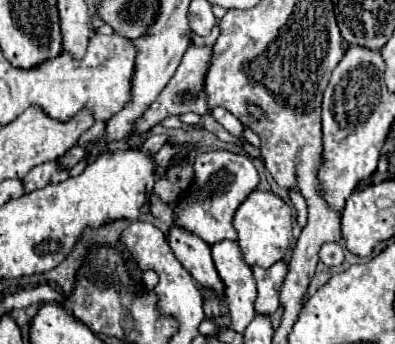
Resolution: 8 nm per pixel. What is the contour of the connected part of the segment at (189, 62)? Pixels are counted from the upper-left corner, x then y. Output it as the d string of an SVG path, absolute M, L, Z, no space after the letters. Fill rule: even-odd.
M190 45L188 51L182 57L182 63L178 65L174 77L170 79L170 83L164 87L164 91L152 101L152 105L134 121L132 133L140 133L140 131L148 131L154 125L158 125L164 117L168 115L180 115L186 111L194 111L198 115L206 115L210 113L210 109L206 107L206 93L202 91L202 79L206 75L206 67L210 61L210 47L196 47Z

